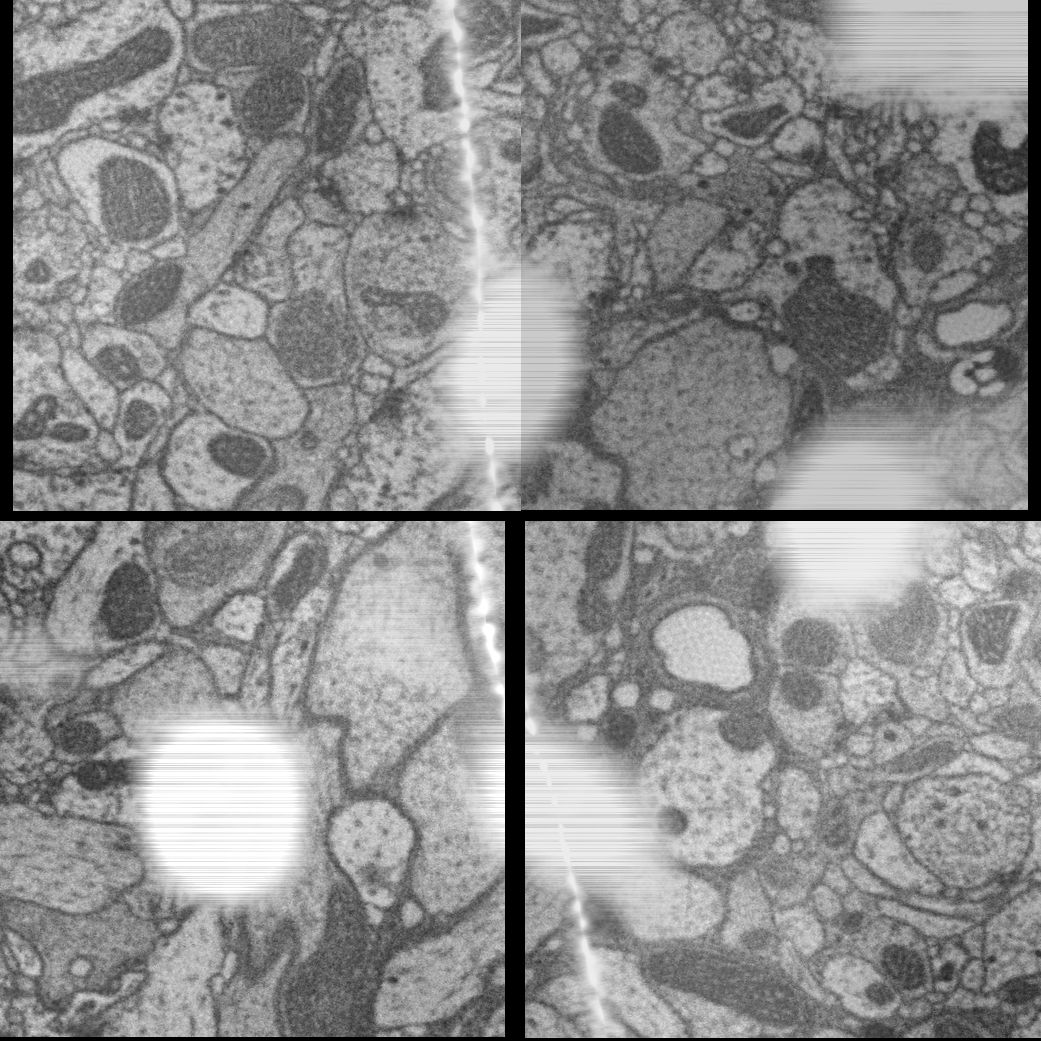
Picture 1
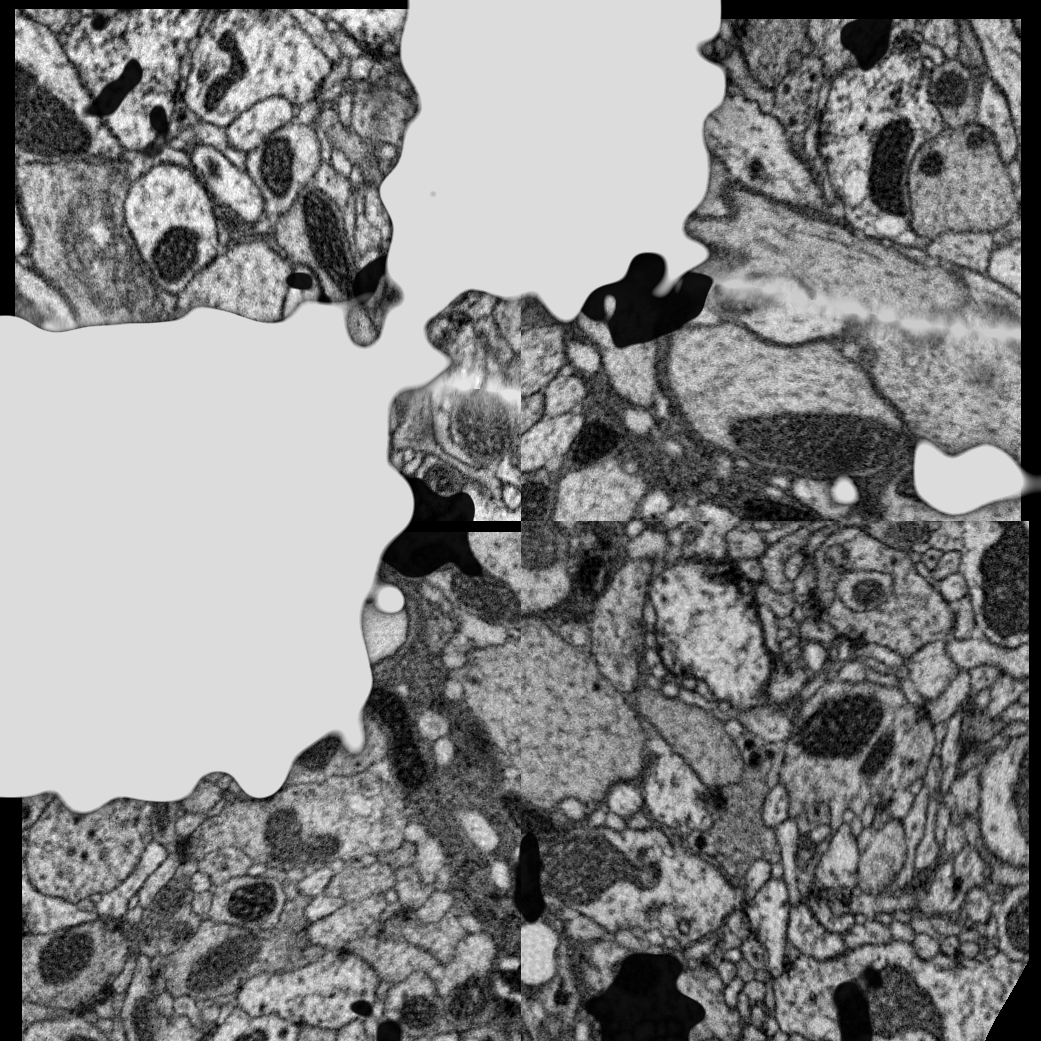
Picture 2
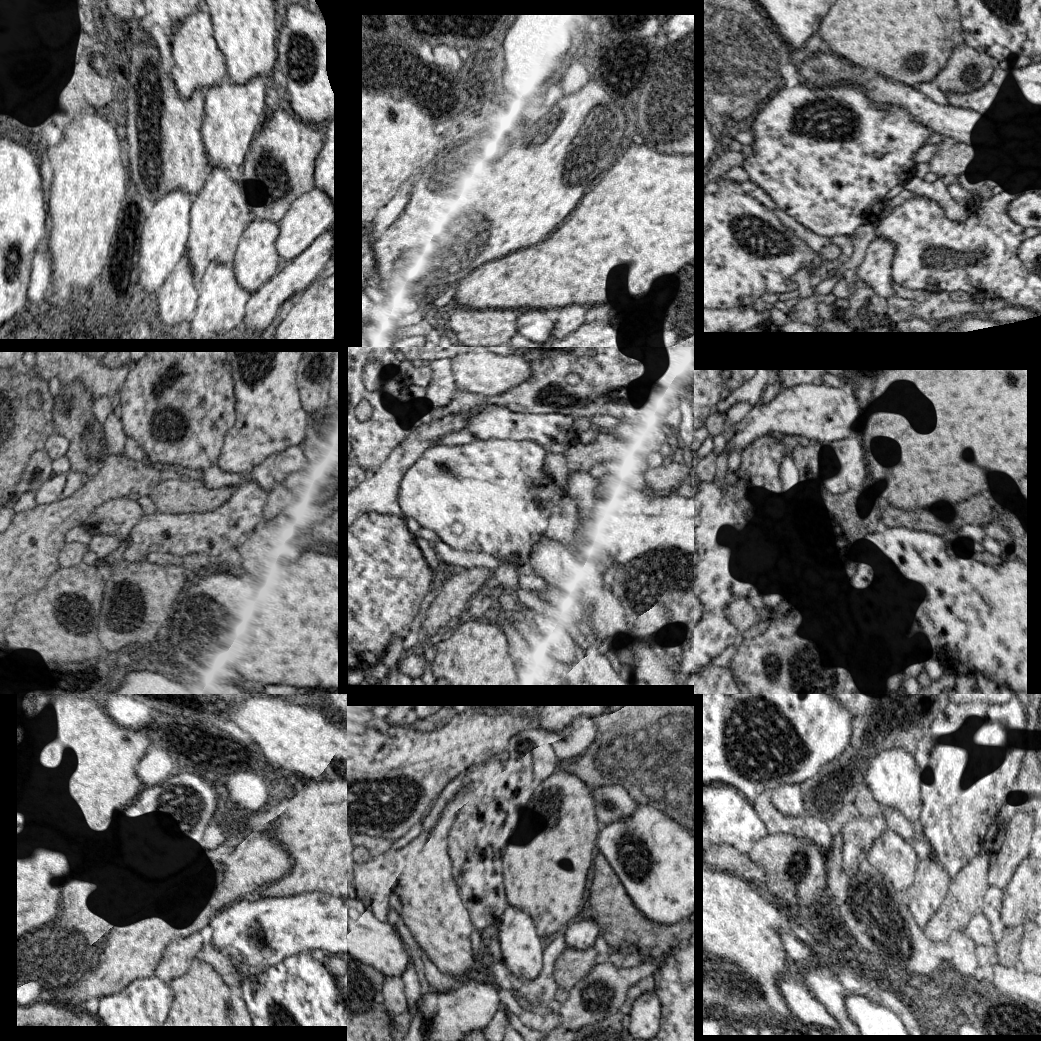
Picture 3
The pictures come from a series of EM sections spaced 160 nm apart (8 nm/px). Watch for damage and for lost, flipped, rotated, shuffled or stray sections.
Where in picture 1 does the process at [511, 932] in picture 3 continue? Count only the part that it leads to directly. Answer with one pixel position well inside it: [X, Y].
[227, 309]

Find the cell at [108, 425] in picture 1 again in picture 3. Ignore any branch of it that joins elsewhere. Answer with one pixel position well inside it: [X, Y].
[645, 1012]

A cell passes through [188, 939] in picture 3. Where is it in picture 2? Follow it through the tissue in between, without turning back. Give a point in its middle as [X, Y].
[971, 251]

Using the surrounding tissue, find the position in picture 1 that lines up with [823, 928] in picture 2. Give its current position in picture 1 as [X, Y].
[774, 81]

